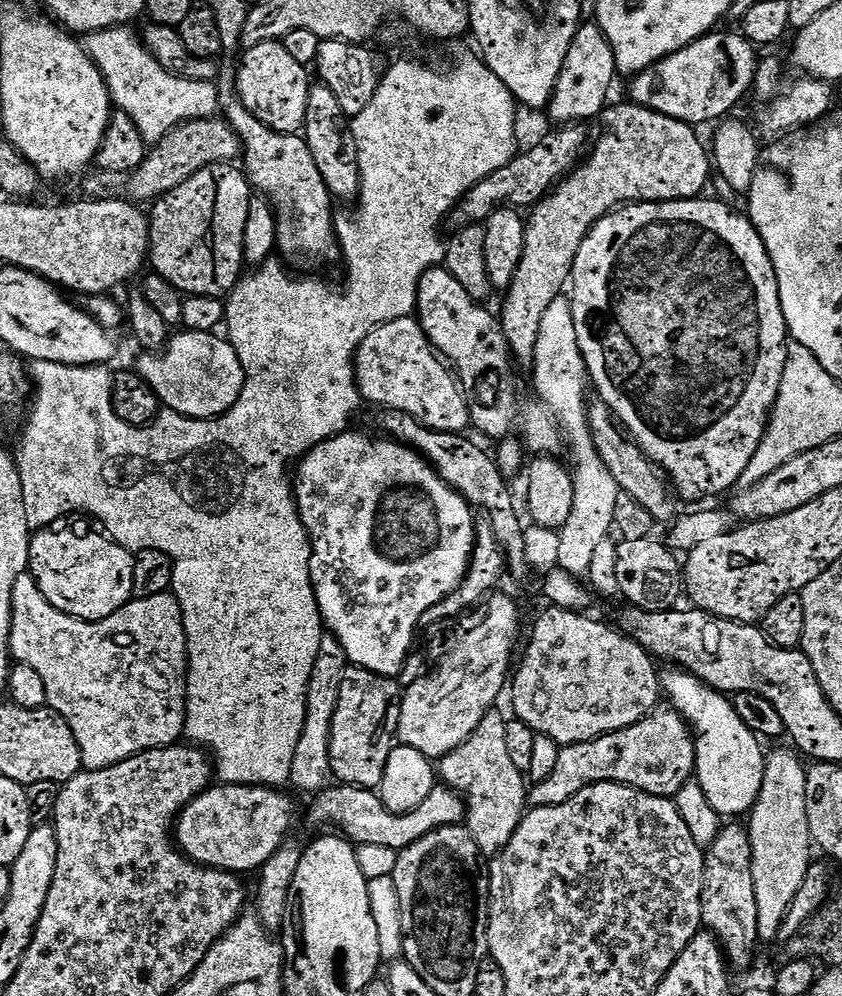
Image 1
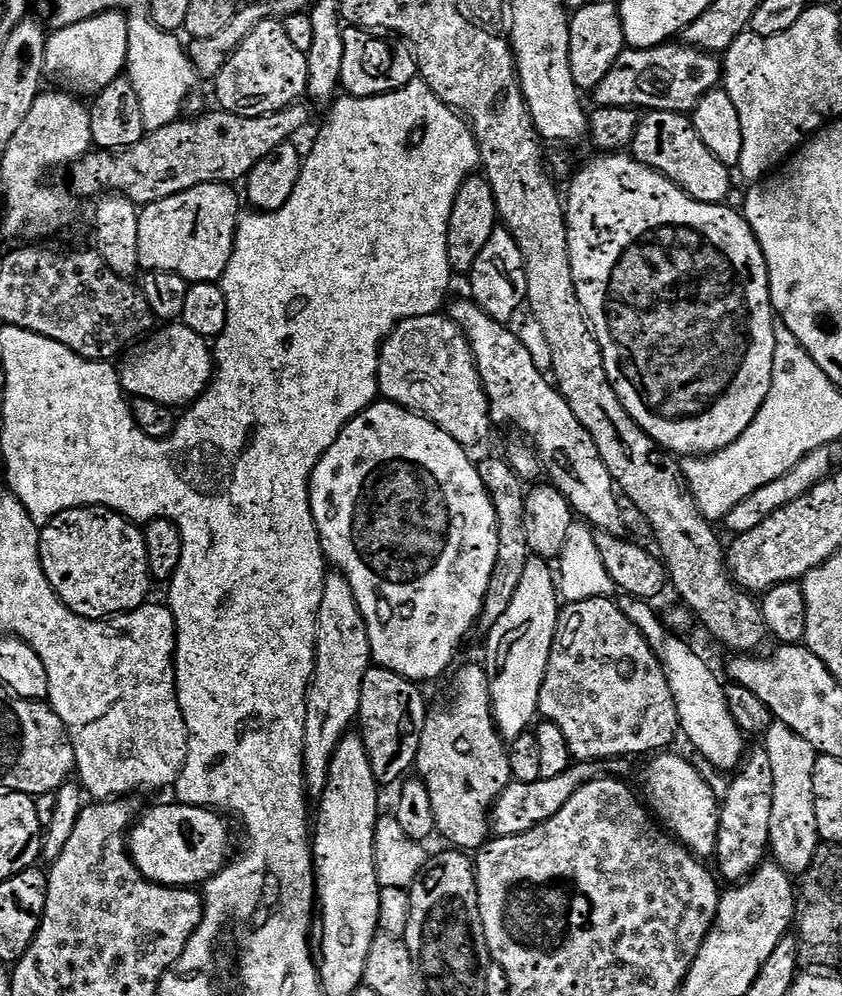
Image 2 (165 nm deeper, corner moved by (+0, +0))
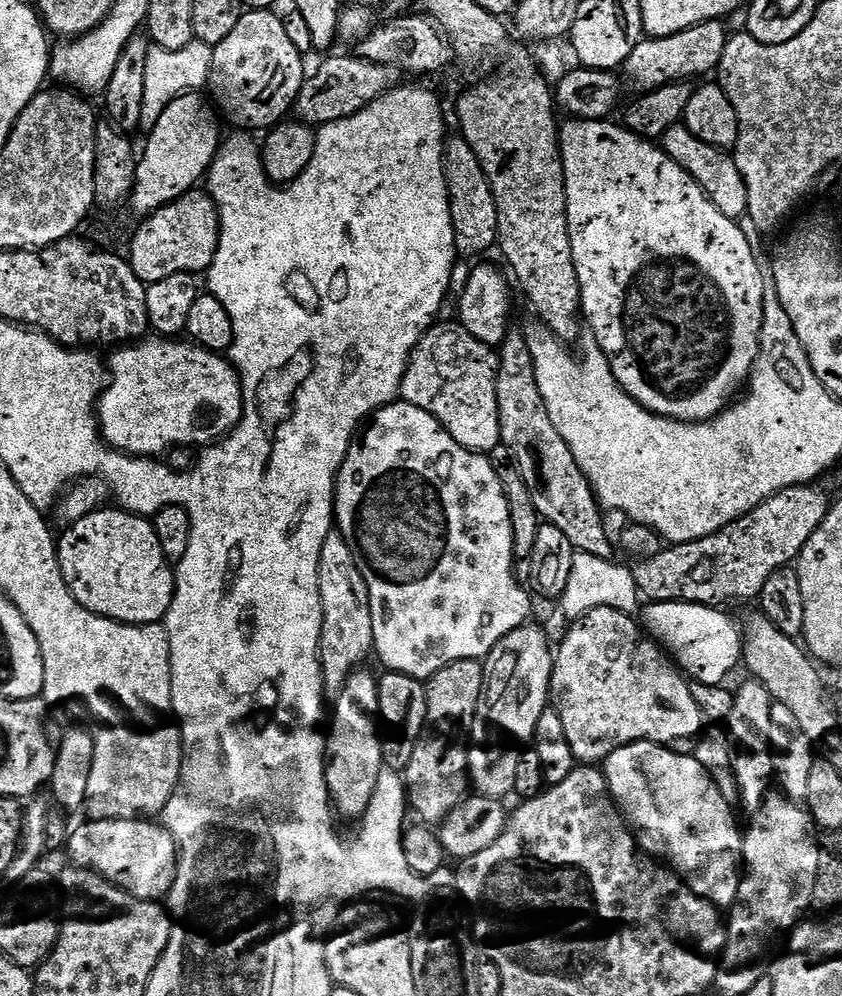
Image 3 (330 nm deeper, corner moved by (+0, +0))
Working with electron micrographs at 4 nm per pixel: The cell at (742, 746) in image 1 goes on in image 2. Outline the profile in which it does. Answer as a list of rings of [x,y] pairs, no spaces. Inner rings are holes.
[[[627,594],[621,595],[618,603],[626,618],[630,618],[634,626],[638,626],[642,638],[646,638],[646,642],[654,650],[666,674],[666,682],[670,682],[670,694],[678,710],[683,739],[688,739],[696,747],[695,751],[702,758],[706,758],[706,762],[714,762],[714,766],[720,771],[735,771],[746,754],[746,738],[730,714],[723,681],[720,682],[712,673],[711,666],[684,641],[683,635],[670,631],[662,616],[652,609],[651,603],[637,600],[635,596]]]

